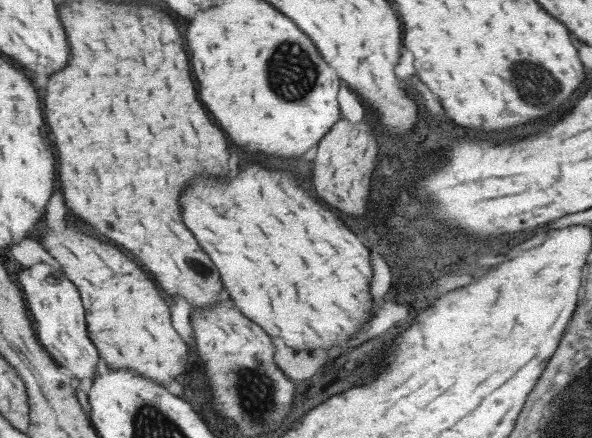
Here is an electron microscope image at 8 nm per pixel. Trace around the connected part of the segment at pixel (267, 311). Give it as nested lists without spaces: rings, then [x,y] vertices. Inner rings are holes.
[[[257,163],[245,167],[239,177],[225,185],[213,179],[195,179],[193,187],[185,191],[185,223],[193,227],[201,247],[221,267],[221,279],[225,279],[225,289],[237,307],[265,327],[271,337],[283,337],[287,347],[343,351],[369,323],[375,305],[371,295],[375,273],[369,249],[333,211],[307,195],[293,173],[269,171]]]

